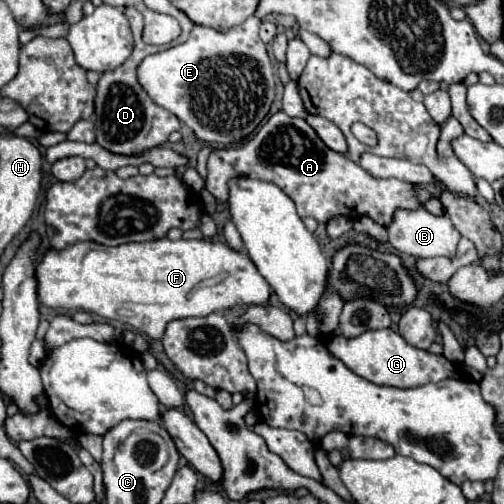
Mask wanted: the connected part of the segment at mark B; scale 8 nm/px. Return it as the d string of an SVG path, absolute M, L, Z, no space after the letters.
M399 209L395 211L395 219L393 223L387 227L389 233L389 243L405 255L413 255L413 257L453 257L457 243L461 239L459 231L453 227L453 223L449 221L447 215L435 217L431 213L427 213L425 209L417 209L417 211L405 211Z

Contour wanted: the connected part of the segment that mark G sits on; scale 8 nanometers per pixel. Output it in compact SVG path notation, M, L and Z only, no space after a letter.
M369 329L369 333L361 333L361 337L353 339L335 335L327 347L351 371L377 385L419 387L425 383L439 383L443 379L461 379L459 367L453 361L449 361L445 355L435 355L425 349L417 349L415 345L409 345L393 329L375 329L375 331Z

